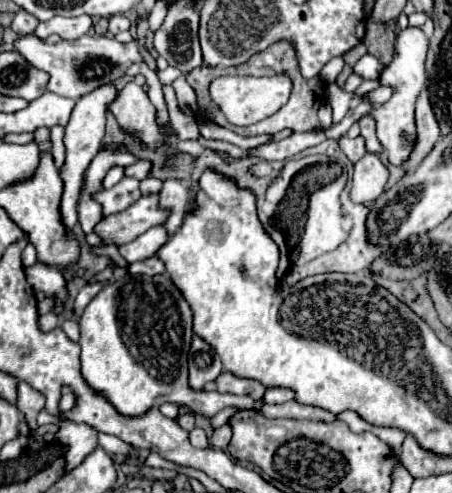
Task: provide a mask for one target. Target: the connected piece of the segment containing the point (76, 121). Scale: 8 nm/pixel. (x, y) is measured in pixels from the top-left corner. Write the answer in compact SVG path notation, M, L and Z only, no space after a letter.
M107 83L103 87L97 87L95 91L83 95L81 99L77 99L77 105L71 113L69 125L65 127L65 165L61 171L63 183L65 183L65 191L63 191L63 199L61 199L61 217L63 223L73 229L73 225L77 223L77 201L79 201L79 191L81 191L81 181L83 181L83 173L87 171L91 159L97 155L97 151L101 149L101 139L105 135L105 113L107 107L113 103L117 95L115 85Z

